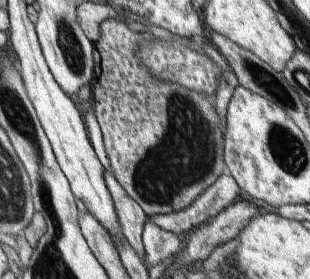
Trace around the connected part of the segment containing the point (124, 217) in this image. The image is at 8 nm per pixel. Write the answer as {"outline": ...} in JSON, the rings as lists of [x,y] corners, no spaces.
{"outline":[[[105,171],[103,174],[105,185],[108,186],[112,200],[115,202],[117,219],[120,222],[120,230],[124,238],[130,242],[133,249],[138,252],[140,259],[145,263],[142,233],[147,221],[143,208],[137,204],[122,188],[122,185],[114,178],[114,175]]]}

